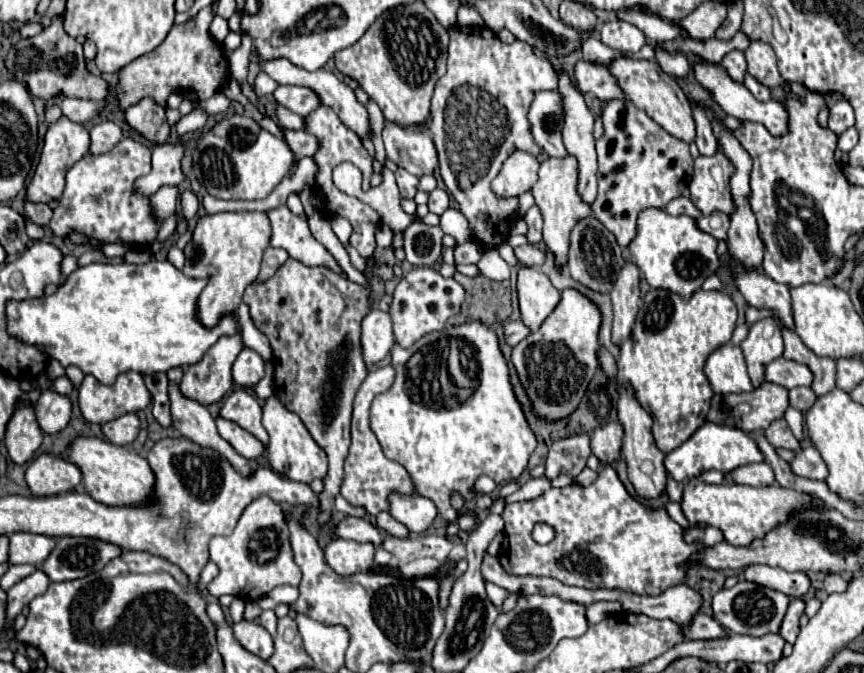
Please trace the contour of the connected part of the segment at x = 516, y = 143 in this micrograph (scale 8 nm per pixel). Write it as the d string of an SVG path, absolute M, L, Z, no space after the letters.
M453 26L449 36L447 74L437 82L431 100L431 134L439 152L439 170L447 190L469 220L473 240L483 250L497 248L509 236L519 200L497 198L489 188L491 180L513 150L529 148L529 154L535 156L541 152L533 142L527 110L535 90L557 88L557 72L529 44L503 44L485 26Z

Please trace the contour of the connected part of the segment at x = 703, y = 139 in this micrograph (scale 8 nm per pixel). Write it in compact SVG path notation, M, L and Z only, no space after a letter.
M693 104L691 110L693 110L695 126L697 126L697 138L695 138L695 144L697 144L697 148L699 148L701 154L711 156L711 154L715 154L715 150L717 150L717 138L713 136L711 120L709 120L705 108L701 108L699 104Z

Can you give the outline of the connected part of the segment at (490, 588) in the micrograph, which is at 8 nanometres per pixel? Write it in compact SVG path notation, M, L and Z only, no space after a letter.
M485 582L485 588L487 588L487 596L491 598L491 602L493 602L495 606L501 606L503 598L505 598L505 596L509 596L509 592L507 592L507 590L503 590L503 588L495 586L493 582Z

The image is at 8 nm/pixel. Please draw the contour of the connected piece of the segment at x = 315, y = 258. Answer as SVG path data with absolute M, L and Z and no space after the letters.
M313 190L303 192L303 208L305 208L303 216L293 214L287 206L279 206L267 212L267 218L273 228L271 246L287 250L291 258L307 266L327 266L337 272L343 272L335 258L309 232L307 218L321 208L321 202L317 200Z

